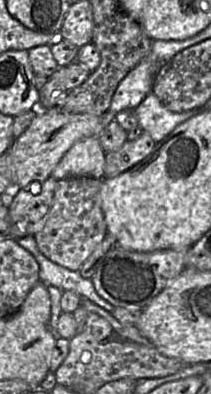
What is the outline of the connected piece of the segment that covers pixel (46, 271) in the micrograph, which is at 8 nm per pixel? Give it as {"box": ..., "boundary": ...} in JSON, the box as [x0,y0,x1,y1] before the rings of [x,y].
{"box":[16,236,116,319],"boundary":[[[34,236],[17,238],[16,241],[36,259],[41,282],[45,285],[53,285],[63,291],[73,290],[81,297],[89,299],[106,310],[116,319],[116,315],[112,314],[114,306],[96,292],[91,279],[83,278],[78,271],[69,270],[49,260],[38,249]]]}

